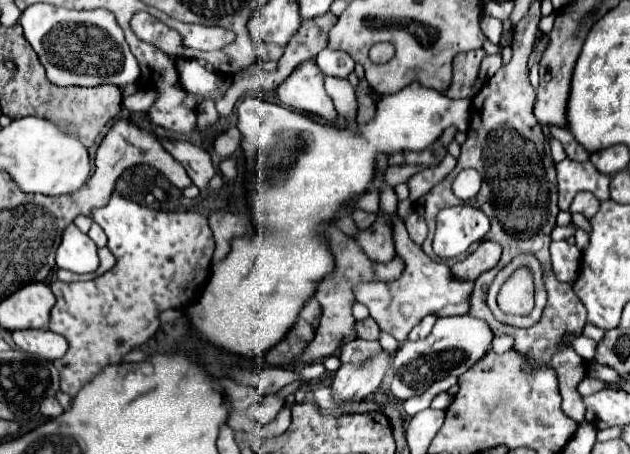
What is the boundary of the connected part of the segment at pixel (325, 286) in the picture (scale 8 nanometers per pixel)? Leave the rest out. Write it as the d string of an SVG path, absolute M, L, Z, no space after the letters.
M329 226L329 230L325 228L323 230L323 234L325 234L325 238L327 238L327 242L329 242L329 248L331 248L331 252L333 252L333 256L335 256L335 272L329 276L329 278L325 278L325 282L321 282L319 284L319 288L317 288L317 292L315 292L315 298L319 300L319 304L321 304L321 308L323 308L323 318L321 318L321 322L319 322L319 328L315 330L315 340L305 348L305 352L301 354L301 358L299 358L299 362L307 362L307 364L311 364L311 362L319 362L319 360L323 360L323 358L327 358L327 356L333 356L337 350L339 350L339 346L349 338L349 340L353 340L353 338L357 338L357 332L355 332L355 318L351 316L351 308L353 308L353 304L357 302L355 300L355 296L353 296L353 286L355 284L359 284L359 282L377 282L377 280L381 280L381 282L391 282L391 280L397 280L399 276L401 276L401 272L403 272L403 262L401 262L401 258L393 258L391 262L387 262L387 264L379 264L379 262L373 262L363 250L361 250L361 246L357 246L357 242L353 240L353 238L349 238L347 234L343 234L337 226Z

